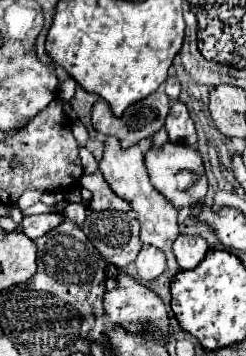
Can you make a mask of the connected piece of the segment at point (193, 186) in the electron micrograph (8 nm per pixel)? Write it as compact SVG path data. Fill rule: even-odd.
M166 141L162 147L152 147L144 155L146 169L150 175L152 185L178 209L188 211L190 207L198 205L208 189L208 179L202 163L202 155L194 147L186 147L184 143L172 143Z

